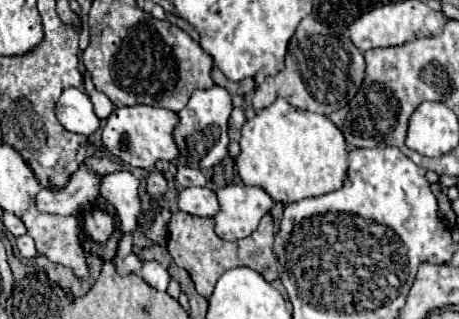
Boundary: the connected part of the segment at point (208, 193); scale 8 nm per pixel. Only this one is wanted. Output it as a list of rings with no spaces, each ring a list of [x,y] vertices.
[[[186,188],[178,194],[178,206],[192,216],[216,216],[220,210],[218,198],[210,188]]]

